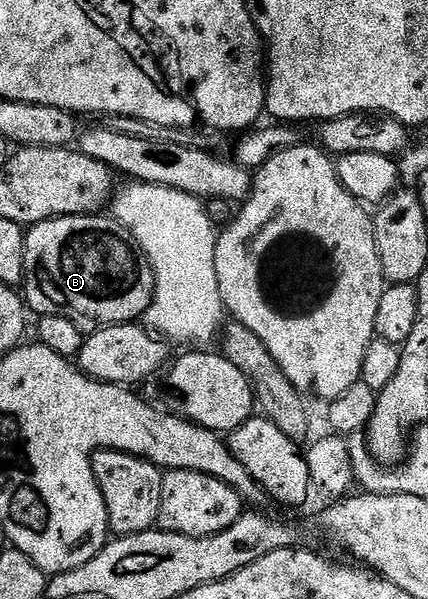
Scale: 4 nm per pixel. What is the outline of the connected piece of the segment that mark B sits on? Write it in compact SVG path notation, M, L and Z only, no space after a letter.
M111 216L55 217L31 226L24 234L22 296L36 315L62 315L73 319L88 316L101 325L136 323L147 314L152 301L152 269L142 260L123 225Z

